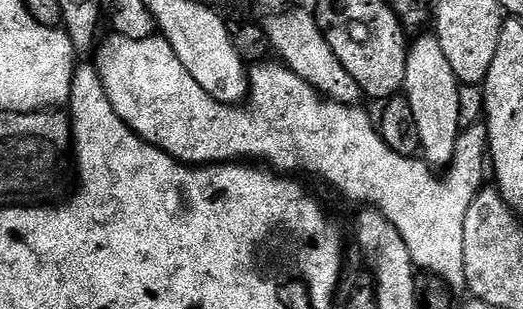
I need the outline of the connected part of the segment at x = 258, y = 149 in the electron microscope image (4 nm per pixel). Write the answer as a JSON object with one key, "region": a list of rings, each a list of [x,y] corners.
{"region":[[[119,36],[111,37],[106,39],[105,42],[103,39],[99,43],[98,49],[95,51],[95,54],[97,54],[96,59],[94,59],[94,65],[96,71],[100,74],[100,83],[104,86],[104,91],[114,108],[114,112],[118,112],[121,120],[142,140],[146,140],[152,146],[158,147],[162,152],[166,152],[171,156],[171,158],[177,158],[179,162],[190,166],[210,166],[222,162],[259,160],[261,163],[267,164],[269,167],[275,168],[280,172],[287,171],[284,170],[287,166],[301,166],[304,170],[313,170],[314,173],[321,174],[338,193],[345,194],[346,197],[353,198],[356,202],[364,202],[360,204],[367,204],[386,220],[390,220],[390,224],[394,224],[394,228],[398,228],[402,240],[406,240],[406,248],[410,248],[412,263],[423,271],[423,273],[433,274],[442,280],[446,280],[446,284],[456,292],[463,291],[467,287],[468,281],[466,280],[466,268],[464,267],[462,240],[464,239],[464,229],[466,228],[466,208],[470,208],[470,200],[474,200],[476,193],[485,185],[484,170],[486,174],[486,163],[490,158],[488,153],[487,125],[465,125],[461,129],[460,138],[454,148],[452,163],[443,171],[444,178],[435,178],[432,175],[435,174],[433,167],[429,166],[427,162],[421,160],[419,157],[407,158],[406,156],[402,156],[398,152],[394,152],[394,148],[390,148],[390,144],[386,144],[382,140],[373,115],[371,118],[366,111],[360,110],[361,107],[359,105],[346,106],[341,102],[331,102],[328,98],[321,96],[313,86],[306,84],[306,80],[299,78],[294,71],[288,69],[283,64],[275,64],[276,66],[268,66],[269,64],[253,65],[250,70],[250,97],[247,99],[246,104],[225,104],[211,98],[198,84],[198,80],[194,80],[194,76],[190,76],[190,72],[186,72],[186,68],[182,68],[182,60],[178,60],[174,48],[170,48],[170,44],[164,37],[149,36],[146,40],[130,40],[129,38]]]}

